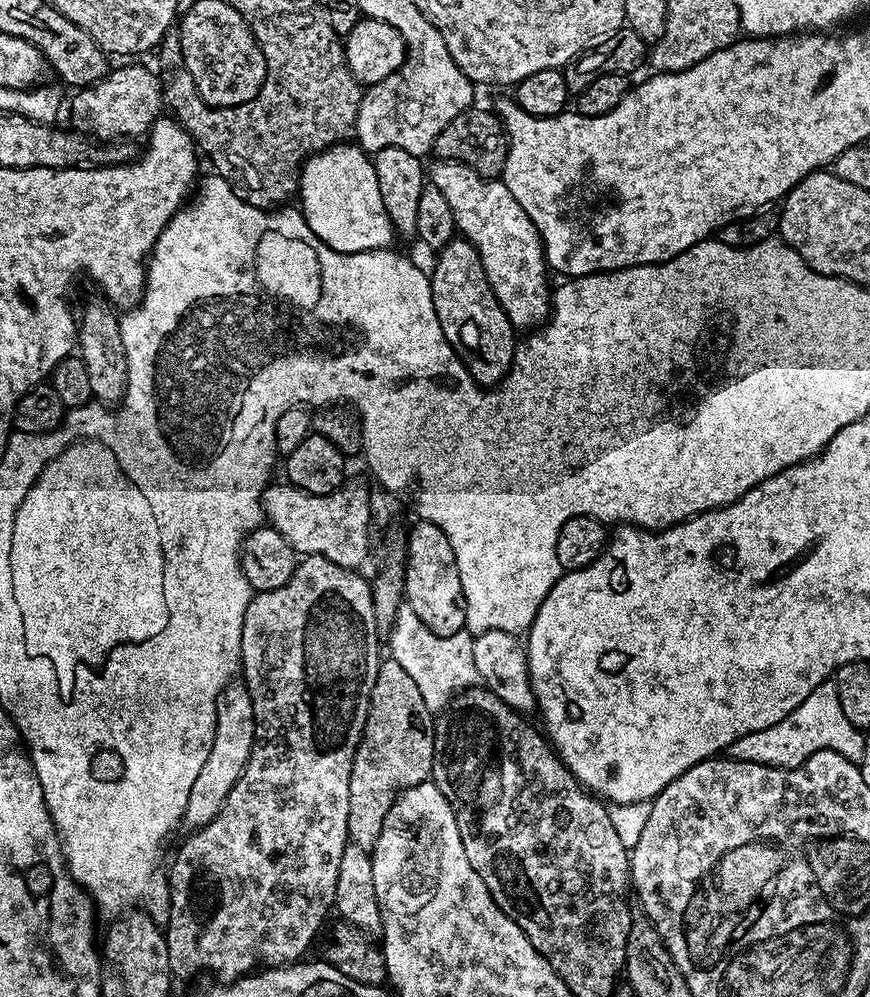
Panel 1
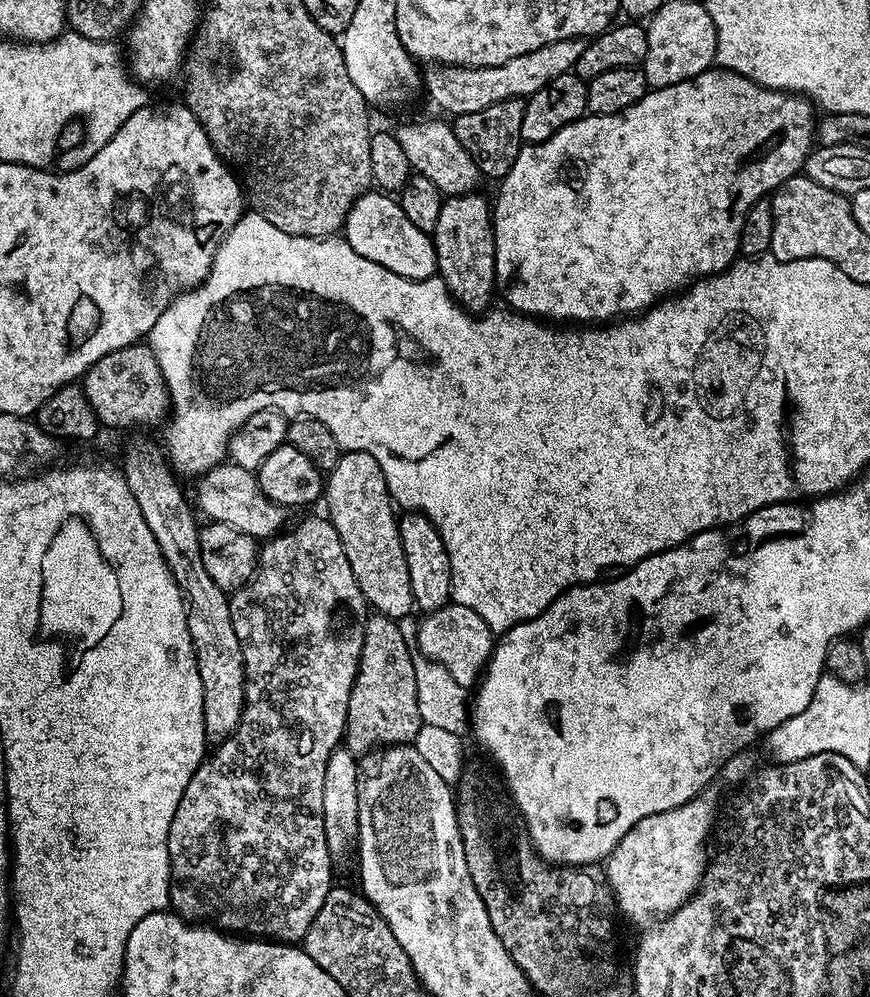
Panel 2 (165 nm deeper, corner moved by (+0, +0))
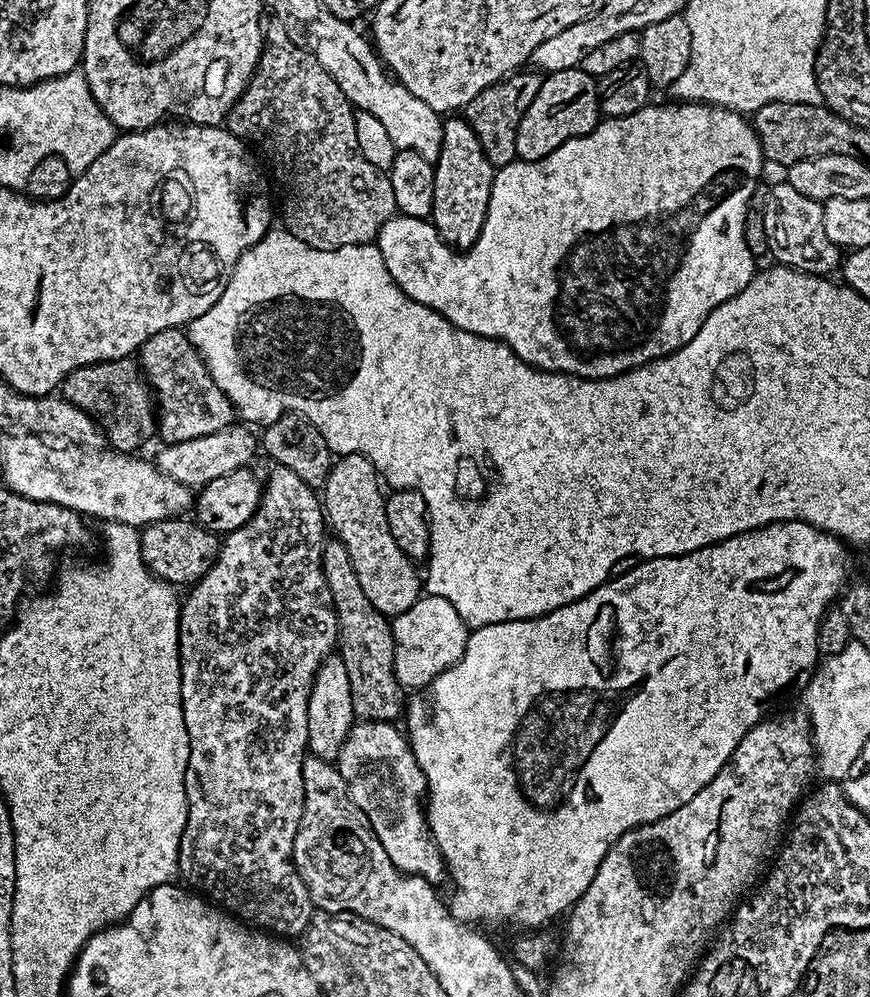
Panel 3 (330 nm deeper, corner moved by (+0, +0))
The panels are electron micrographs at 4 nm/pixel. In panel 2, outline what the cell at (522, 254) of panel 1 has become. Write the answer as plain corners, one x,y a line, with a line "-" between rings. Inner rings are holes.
424,120
421,124
404,124
395,129
398,142
402,142
402,151
410,158
410,166
417,176
430,178
434,186
444,193
445,197
461,196
467,192
477,191
482,177
474,158
466,154
462,142
454,134
451,123
443,124
440,120

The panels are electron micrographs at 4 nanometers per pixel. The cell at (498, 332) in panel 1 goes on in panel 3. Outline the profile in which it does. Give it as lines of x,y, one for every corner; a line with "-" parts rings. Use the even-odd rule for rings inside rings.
462,118
444,120
442,150
434,162
434,206
430,223
453,250
467,250
482,234
492,197
492,164
482,154
474,130

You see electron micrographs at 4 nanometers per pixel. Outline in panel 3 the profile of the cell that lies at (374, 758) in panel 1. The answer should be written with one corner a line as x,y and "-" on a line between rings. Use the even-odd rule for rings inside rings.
335,538
325,539
322,550
322,574
326,574
326,586
330,586
330,598
334,602
334,610
338,618
338,655
342,662
346,662
346,675
350,678
350,698
360,720
387,720
396,722
406,712
406,692
401,688
398,678
394,674
394,634
392,621
383,616
366,598
362,585
358,583
358,574
354,574
354,562
350,562
350,553
346,546

